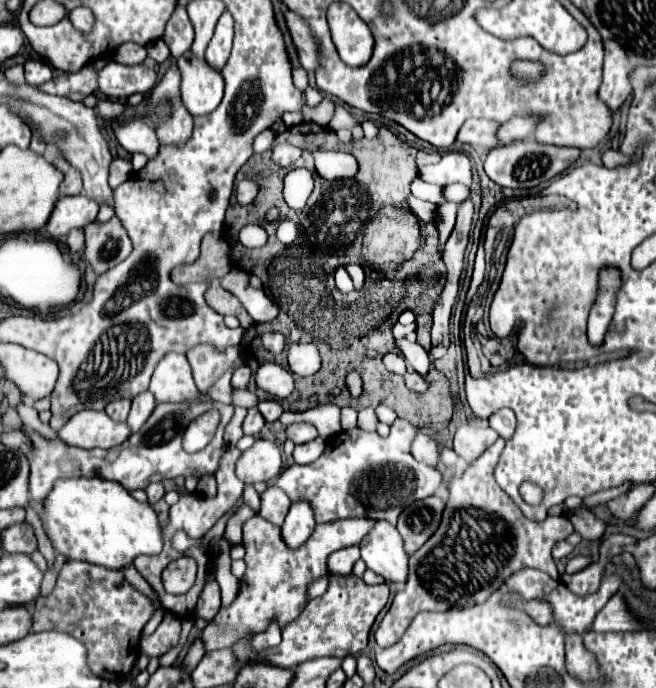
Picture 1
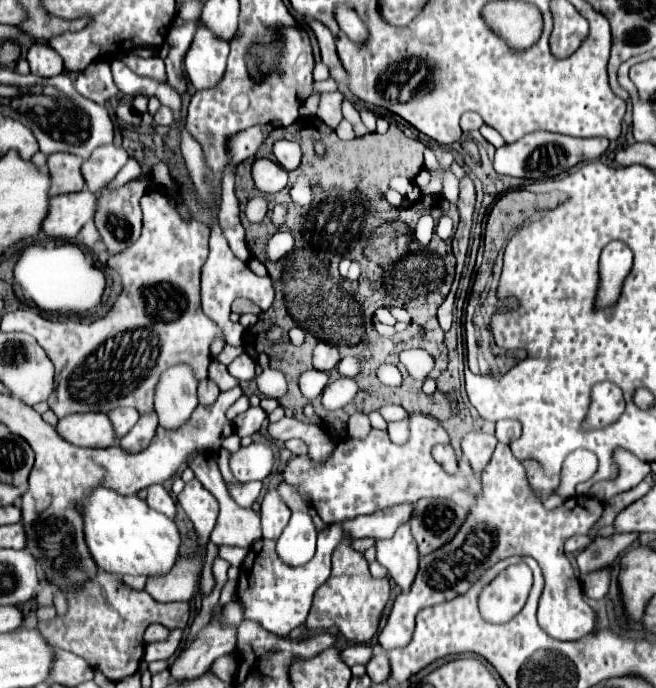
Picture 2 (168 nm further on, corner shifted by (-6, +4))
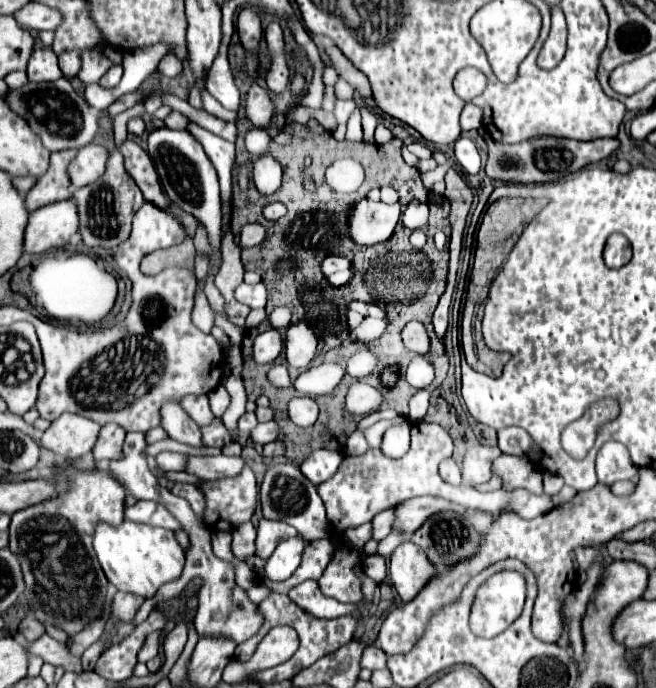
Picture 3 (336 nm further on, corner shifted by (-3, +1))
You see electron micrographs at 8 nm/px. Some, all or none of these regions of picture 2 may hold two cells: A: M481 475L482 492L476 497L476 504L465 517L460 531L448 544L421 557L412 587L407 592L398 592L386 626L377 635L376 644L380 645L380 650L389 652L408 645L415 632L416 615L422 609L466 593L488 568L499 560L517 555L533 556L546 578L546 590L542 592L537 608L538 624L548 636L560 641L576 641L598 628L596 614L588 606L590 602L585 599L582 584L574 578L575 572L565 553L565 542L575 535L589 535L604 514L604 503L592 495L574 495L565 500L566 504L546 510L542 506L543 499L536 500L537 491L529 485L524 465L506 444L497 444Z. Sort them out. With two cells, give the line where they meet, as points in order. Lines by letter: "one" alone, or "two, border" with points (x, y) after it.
A: one

